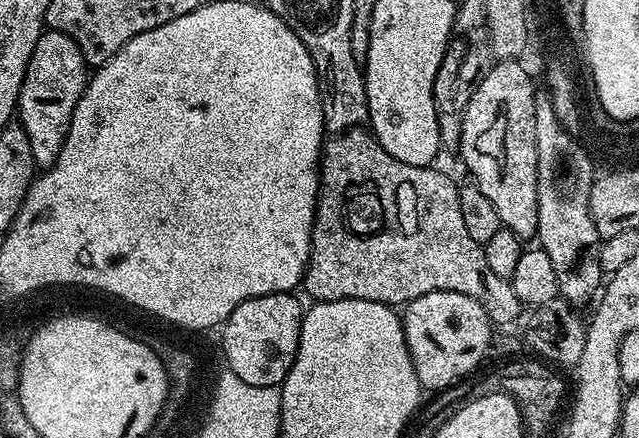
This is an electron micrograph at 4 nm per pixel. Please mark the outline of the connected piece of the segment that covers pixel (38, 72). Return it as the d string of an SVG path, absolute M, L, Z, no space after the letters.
M44 30L33 46L33 54L29 58L29 66L19 91L17 105L17 123L25 130L25 138L29 138L29 150L33 150L33 158L40 169L50 168L61 154L61 146L69 134L73 110L77 106L84 88L87 87L88 79L89 66L83 60L77 42L73 42L73 38L60 32Z

